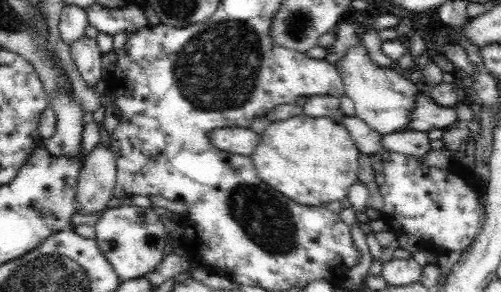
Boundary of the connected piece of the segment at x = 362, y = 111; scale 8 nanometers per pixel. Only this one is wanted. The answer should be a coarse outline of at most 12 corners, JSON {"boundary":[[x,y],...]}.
{"boundary":[[358,23],[335,24],[335,63],[356,117],[384,136],[405,126],[417,84],[374,63]]}

